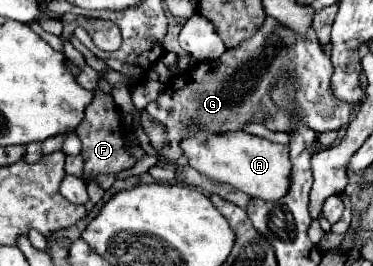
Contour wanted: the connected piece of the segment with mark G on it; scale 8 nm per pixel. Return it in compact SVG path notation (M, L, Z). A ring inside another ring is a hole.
M265 22L271 26L263 26L257 30L249 40L243 40L239 46L225 50L225 54L211 62L199 62L187 74L173 76L167 84L165 92L159 100L147 106L147 112L167 126L169 146L161 152L167 160L181 158L179 142L185 130L191 124L199 124L209 132L229 132L239 130L243 124L251 120L251 114L259 108L259 104L267 106L269 110L269 124L271 130L289 130L289 116L283 110L277 110L273 102L269 102L269 86L281 70L293 70L297 78L297 106L299 114L305 118L307 126L315 132L323 134L329 130L339 130L349 124L349 114L353 104L341 102L335 98L331 88L333 64L319 48L319 40L315 32L309 32L309 38L301 38L301 34L293 34L293 30L285 30L279 22Z

